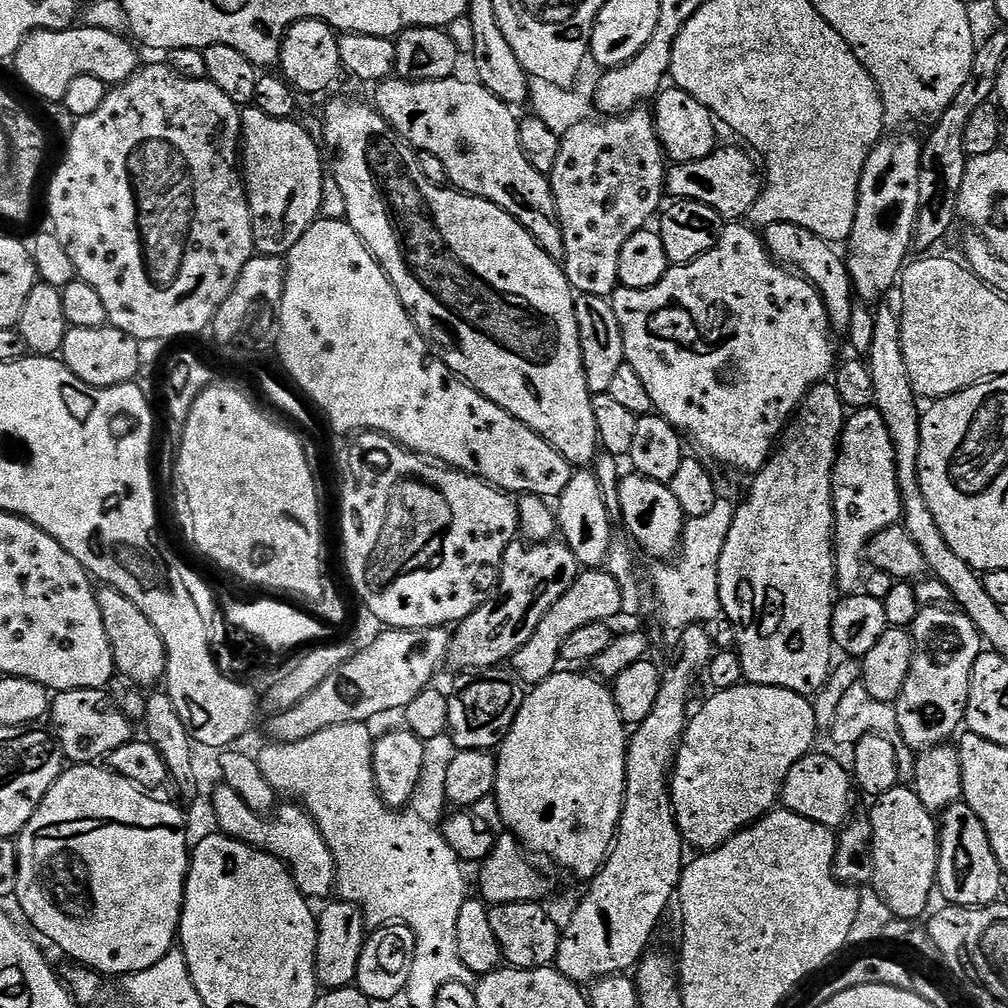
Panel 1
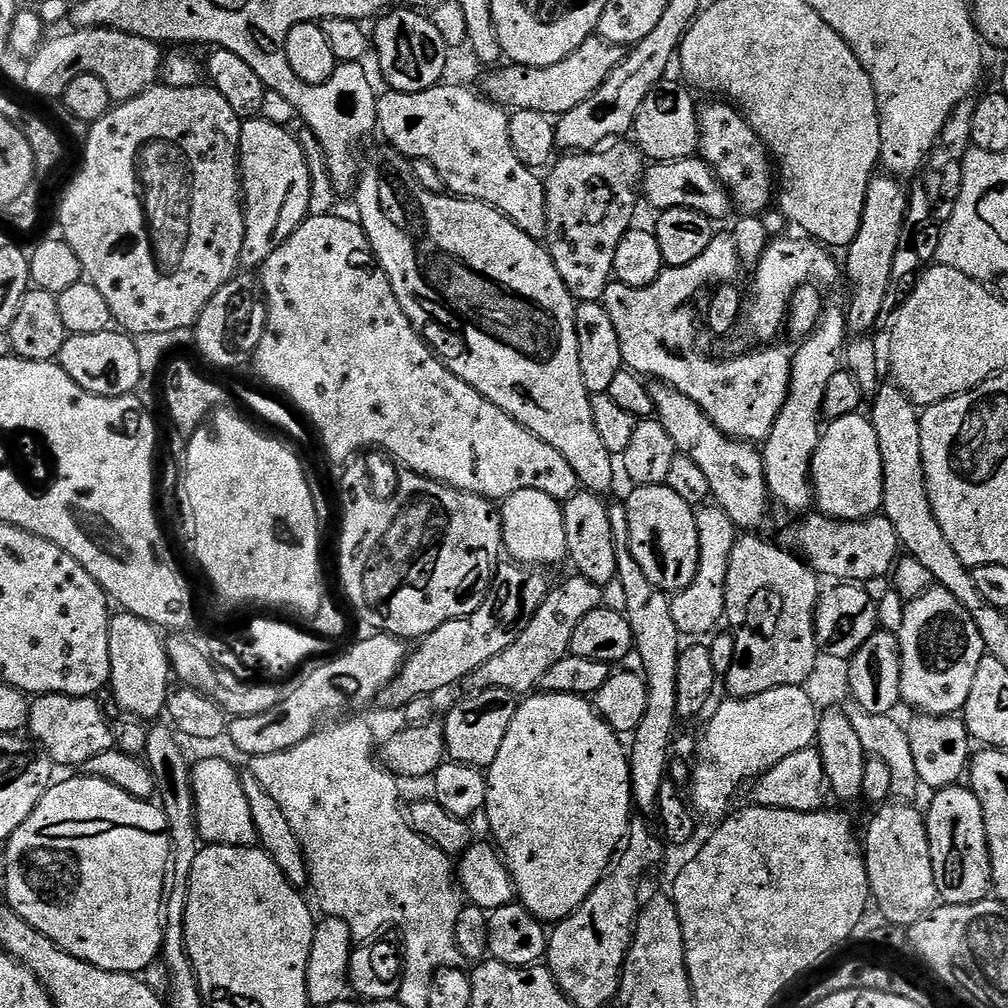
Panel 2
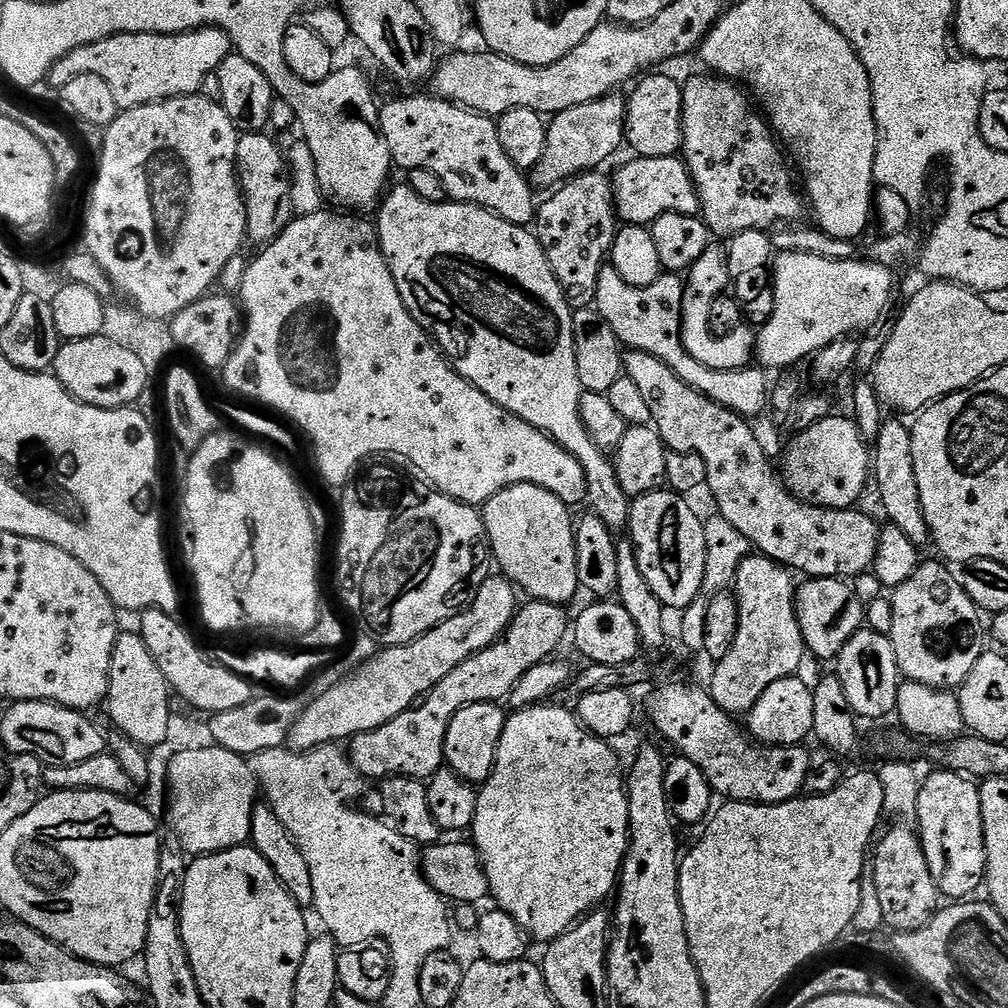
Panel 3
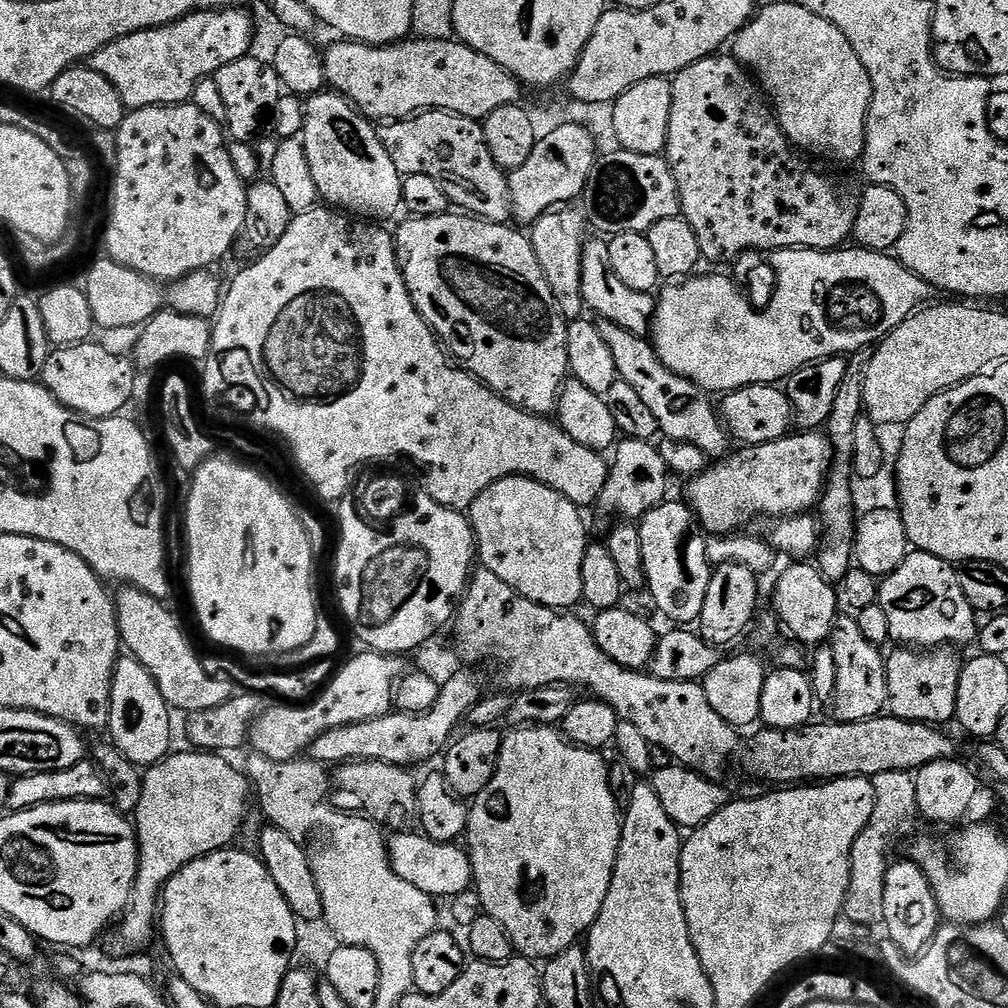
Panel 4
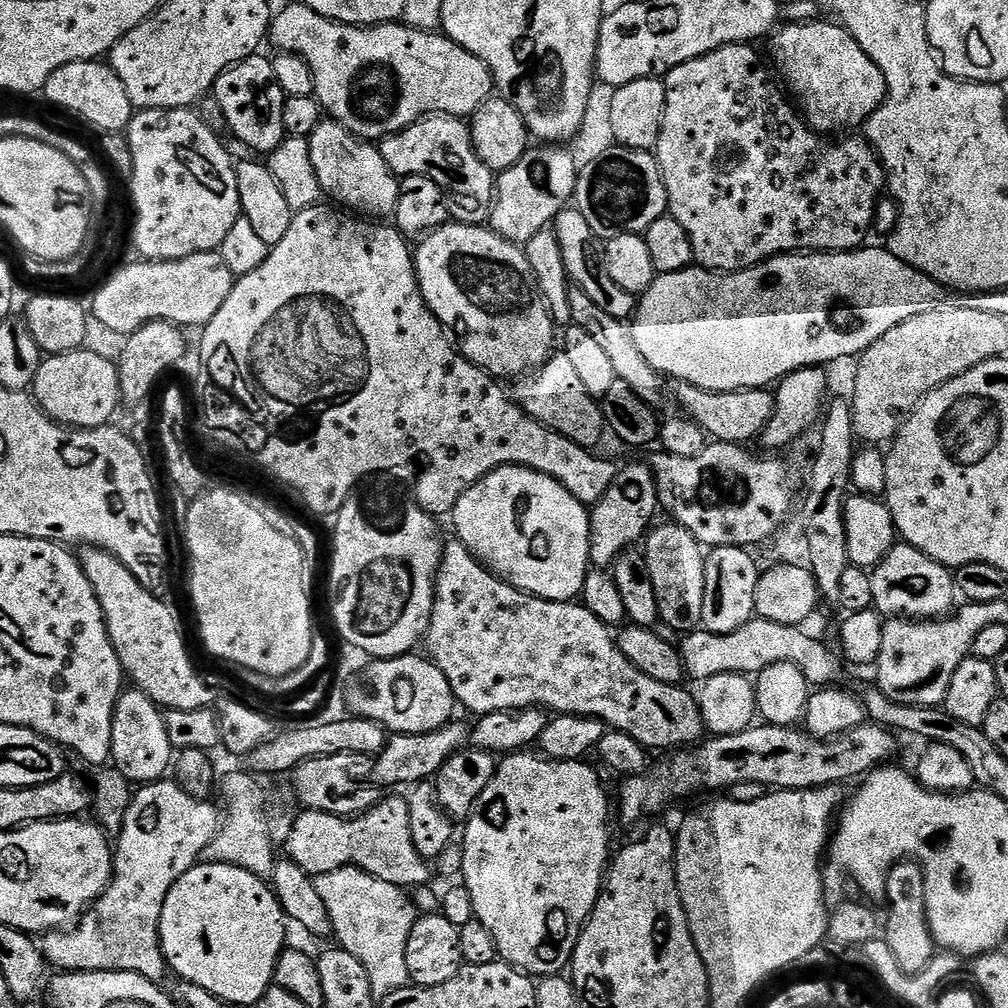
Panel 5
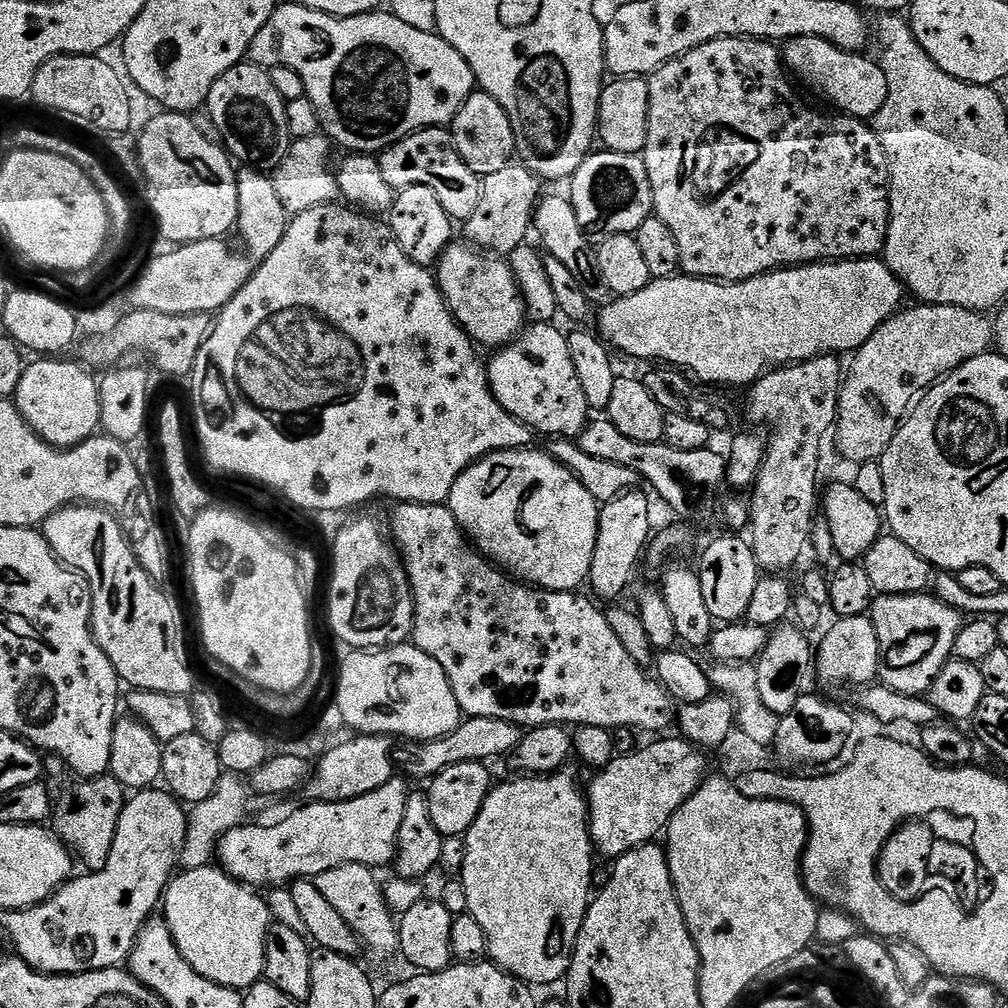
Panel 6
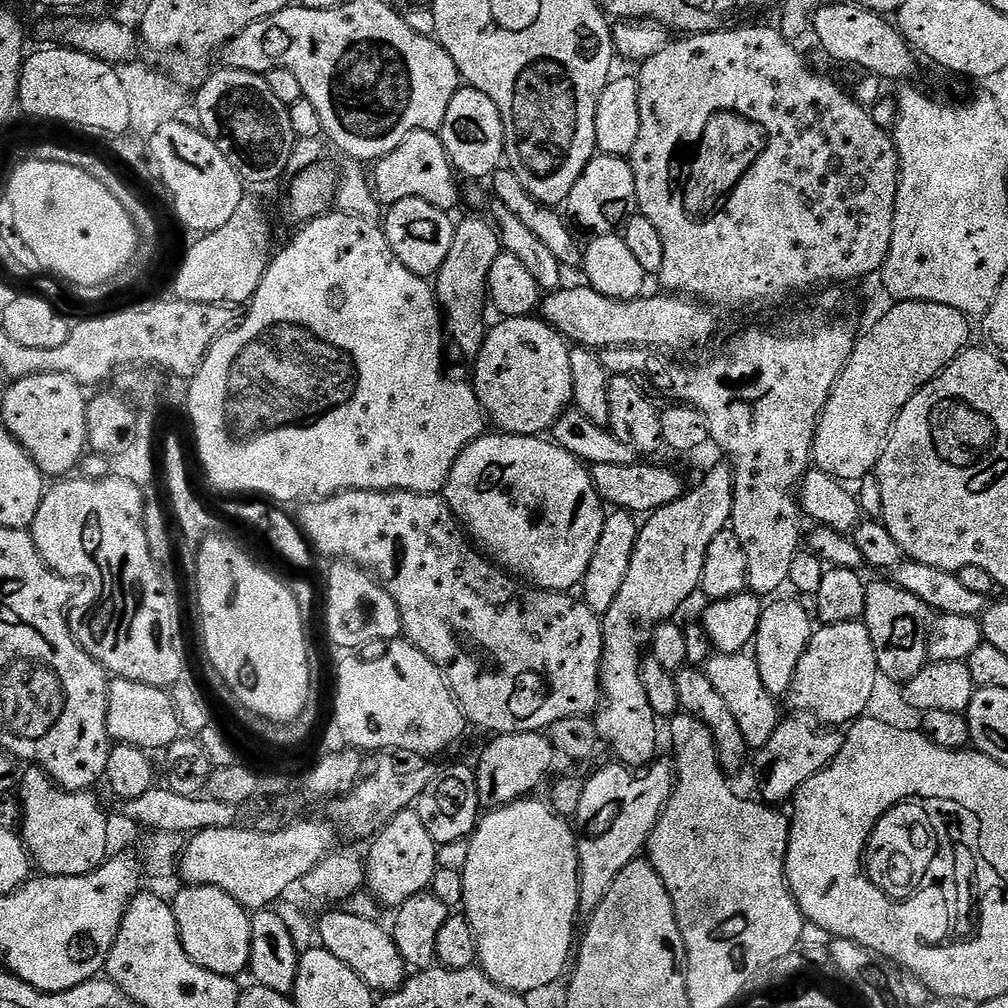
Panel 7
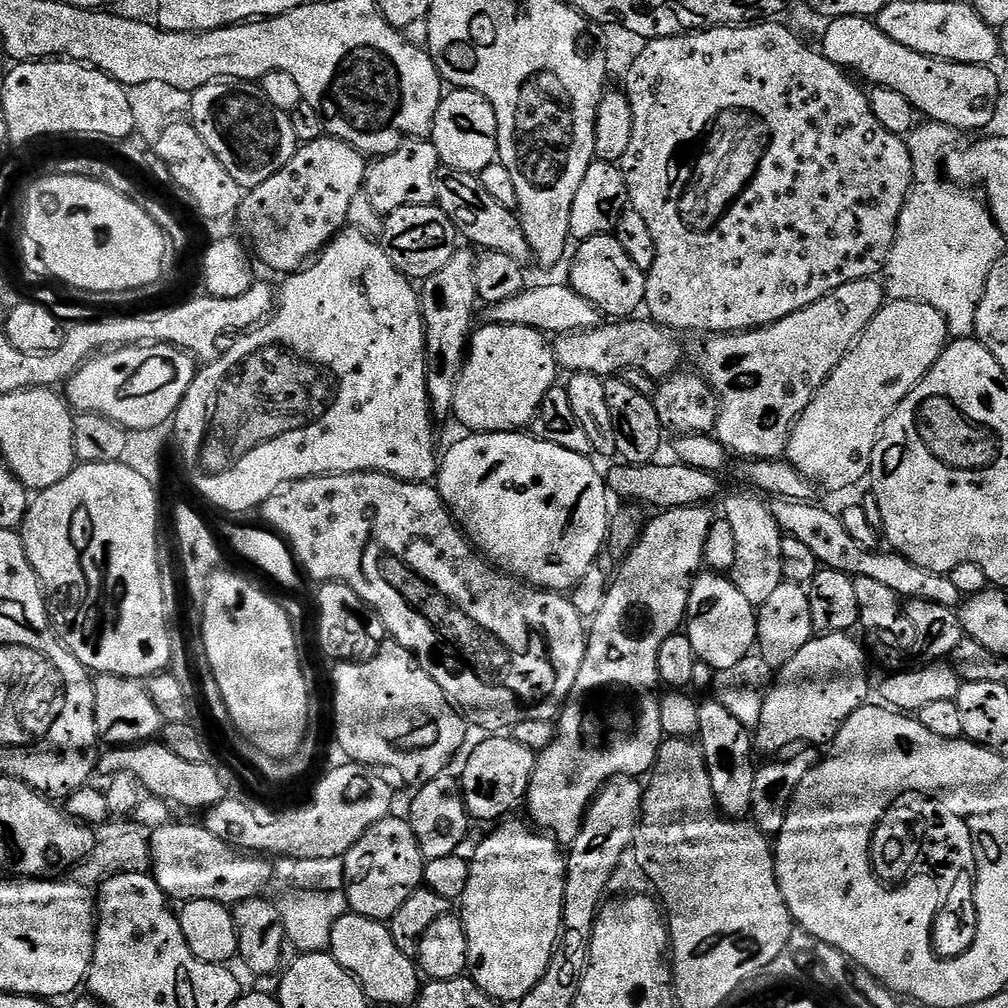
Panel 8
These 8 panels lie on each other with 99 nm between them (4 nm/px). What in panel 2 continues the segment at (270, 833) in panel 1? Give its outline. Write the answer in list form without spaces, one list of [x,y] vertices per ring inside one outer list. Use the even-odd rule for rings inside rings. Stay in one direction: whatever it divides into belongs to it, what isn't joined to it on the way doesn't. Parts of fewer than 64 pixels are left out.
[[[208,756],[191,765],[192,789],[196,799],[196,828],[205,845],[225,844],[250,848],[257,843],[254,818],[250,818],[250,802],[242,790],[240,772],[220,756]]]

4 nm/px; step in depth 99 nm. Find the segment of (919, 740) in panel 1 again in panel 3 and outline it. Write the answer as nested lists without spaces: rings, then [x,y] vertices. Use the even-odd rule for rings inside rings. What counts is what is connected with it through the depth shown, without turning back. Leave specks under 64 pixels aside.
[[[921,563],[891,593],[894,626],[890,639],[905,681],[956,690],[966,682],[970,670],[974,670],[974,662],[986,650],[986,628],[980,625],[980,609],[956,581],[955,571],[940,564]]]

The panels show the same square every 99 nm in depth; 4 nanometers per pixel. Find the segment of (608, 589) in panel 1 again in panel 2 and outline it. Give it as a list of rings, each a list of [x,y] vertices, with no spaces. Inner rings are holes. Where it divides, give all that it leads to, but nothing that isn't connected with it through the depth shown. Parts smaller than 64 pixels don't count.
[[[572,574],[569,580],[553,587],[548,597],[538,606],[538,610],[522,630],[522,634],[502,654],[494,654],[490,662],[486,662],[473,672],[470,677],[471,687],[476,690],[501,688],[513,694],[528,694],[539,685],[540,680],[562,657],[569,655],[574,638],[574,630],[590,610],[601,607],[605,603],[605,589],[601,585],[590,582],[579,574]]]

